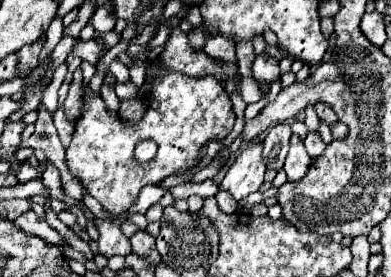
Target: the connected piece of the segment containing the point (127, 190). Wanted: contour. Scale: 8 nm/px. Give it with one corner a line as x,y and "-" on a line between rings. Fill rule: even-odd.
158,69
156,73
150,73
150,95
148,95
148,109
140,123
126,125
124,119
118,117
118,113
108,111
106,103
102,101
100,93
86,91
86,85
82,85
82,113
76,119
76,131
72,135
72,143
66,149
66,163
68,171
74,179
78,179
89,193
100,202
102,207
111,215
126,215
128,209
136,203
138,193
144,185
150,183
162,183
170,175
184,175
192,167
196,167
202,159
200,151
206,147
208,141
222,141
232,131
232,103
228,93
224,91
222,83
216,81
216,77
190,77
184,73
174,73
168,69
-
154,139
158,145
158,157
154,157
150,163
138,163
134,159
134,147
144,141

